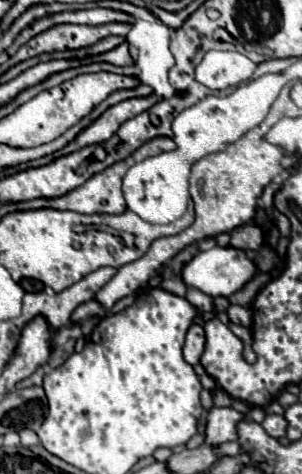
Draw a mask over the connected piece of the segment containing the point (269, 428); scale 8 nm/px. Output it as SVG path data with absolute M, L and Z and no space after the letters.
M266 415L266 419L262 421L262 429L274 439L284 437L286 435L286 419L282 415Z

